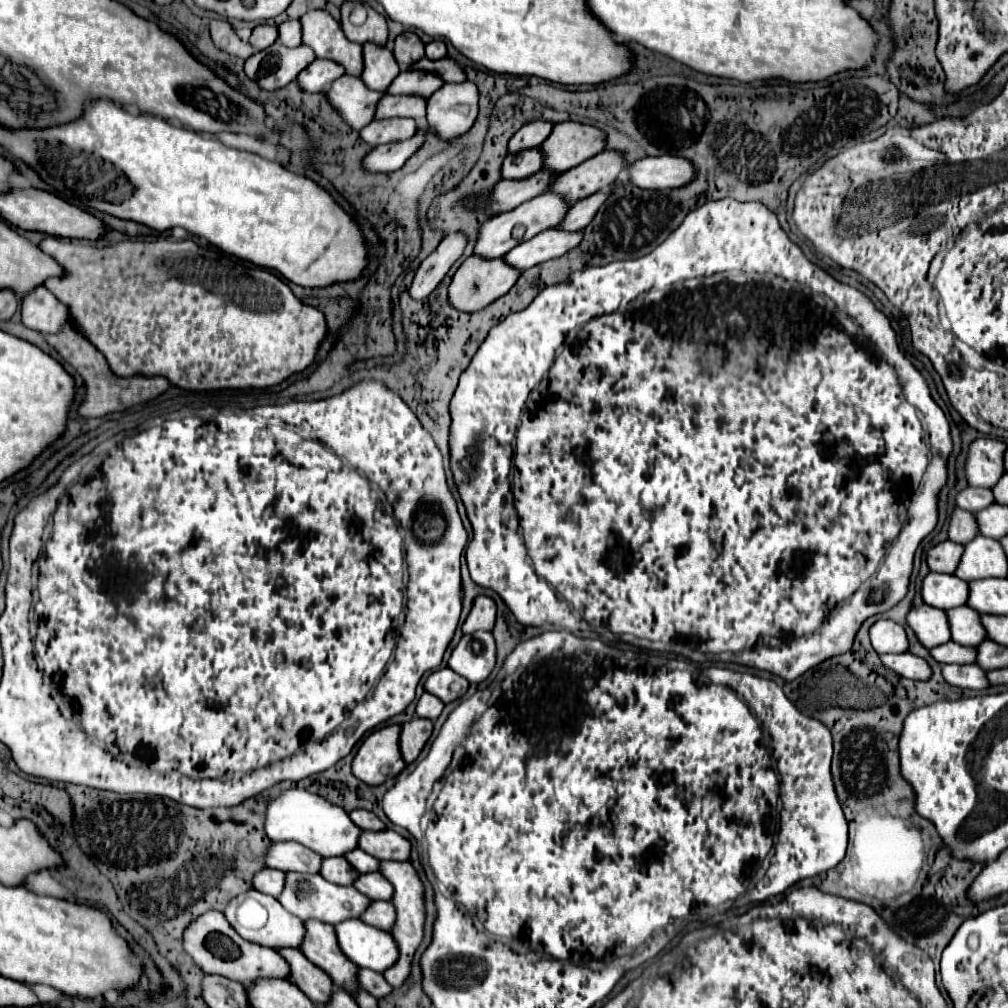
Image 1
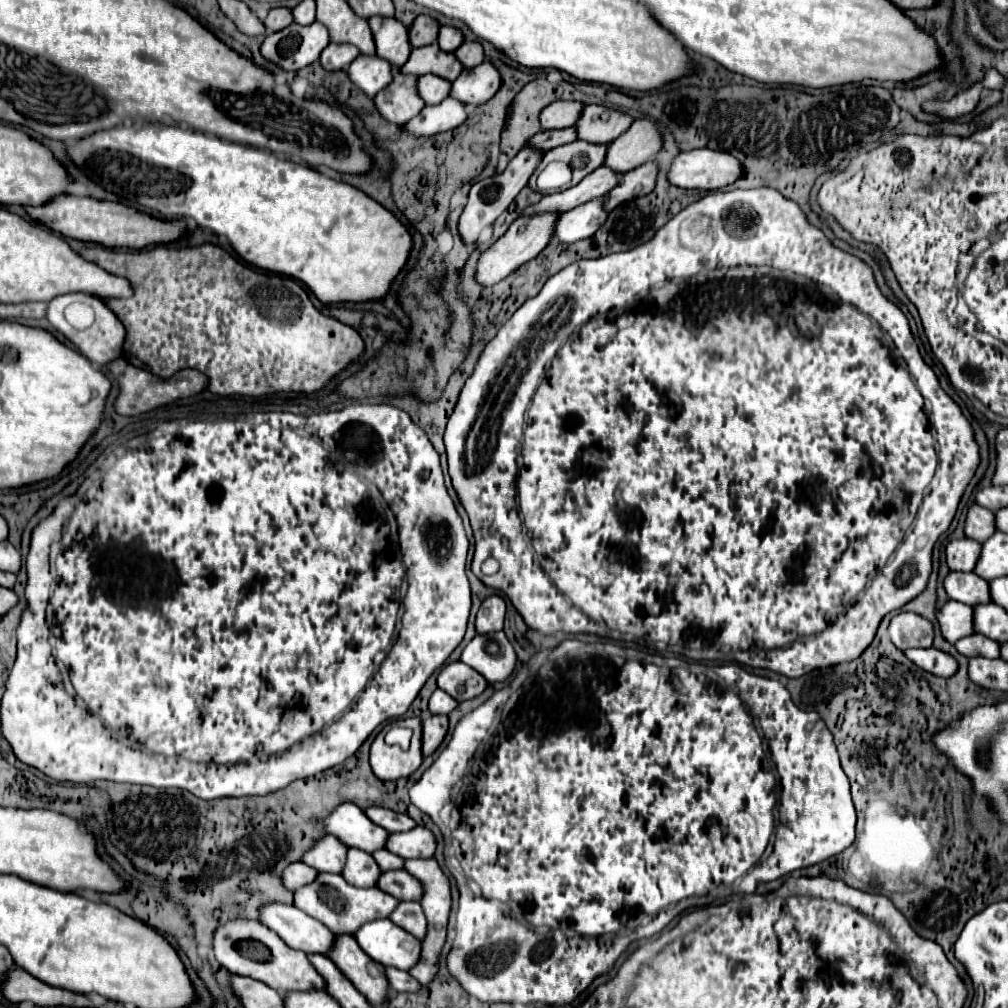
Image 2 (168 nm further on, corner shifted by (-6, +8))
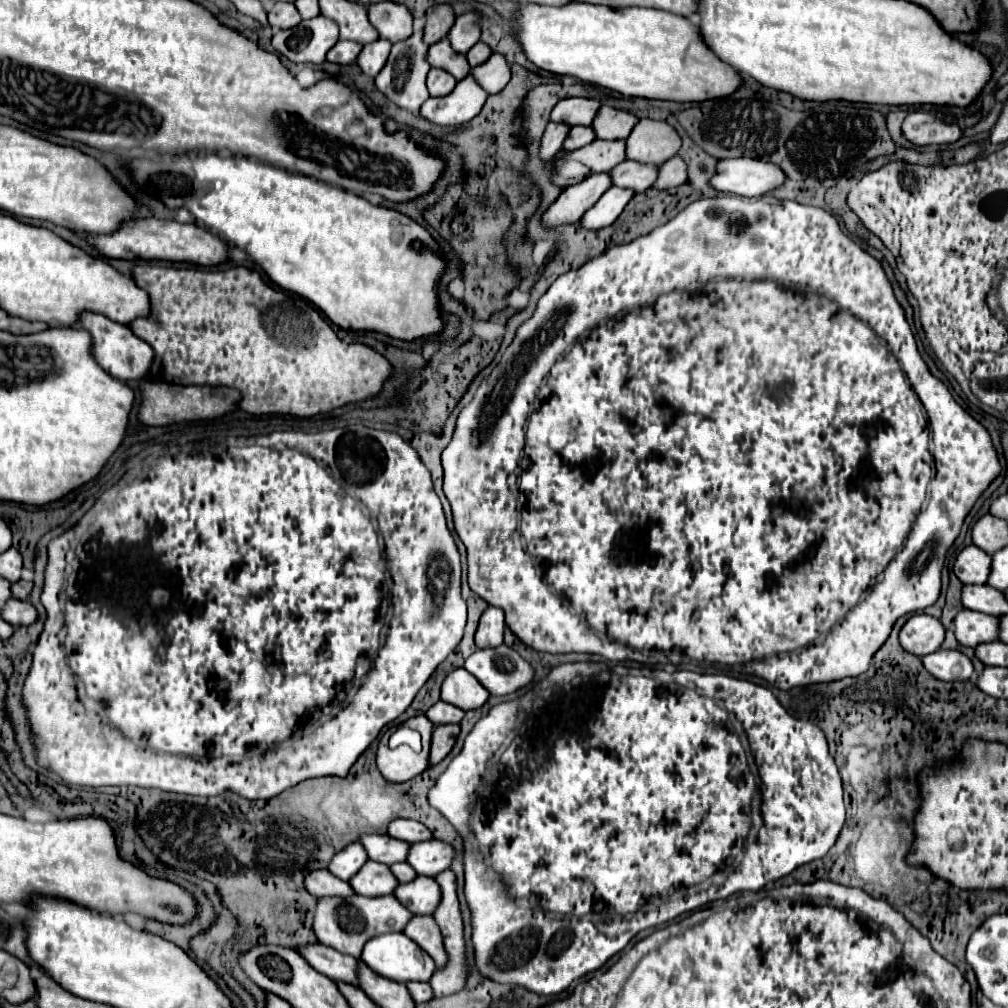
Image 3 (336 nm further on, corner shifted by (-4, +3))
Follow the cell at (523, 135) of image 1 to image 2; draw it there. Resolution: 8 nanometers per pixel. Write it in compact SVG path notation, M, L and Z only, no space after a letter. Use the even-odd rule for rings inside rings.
M555 101L541 111L541 131L573 127L581 115L583 103L577 101Z

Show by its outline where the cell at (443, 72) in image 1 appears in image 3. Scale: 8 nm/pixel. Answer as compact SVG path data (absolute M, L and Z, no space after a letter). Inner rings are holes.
M477 42L477 44L467 52L467 60L469 60L471 68L475 68L475 66L483 64L491 54L493 54L493 52L491 52L491 48L489 48L485 42Z

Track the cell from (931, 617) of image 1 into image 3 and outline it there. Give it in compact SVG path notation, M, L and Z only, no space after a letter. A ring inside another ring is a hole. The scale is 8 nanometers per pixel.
M963 610L955 618L955 636L963 646L979 646L983 642L999 640L999 618Z

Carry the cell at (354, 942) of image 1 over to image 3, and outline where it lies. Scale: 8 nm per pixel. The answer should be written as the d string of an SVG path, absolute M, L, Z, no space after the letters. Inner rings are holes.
M393 932L393 934L383 934L377 938L371 938L365 948L363 948L363 956L361 960L379 976L389 978L393 982L429 982L429 978L433 976L435 962L431 960L431 956L421 950L413 940L409 940L405 934L401 932Z

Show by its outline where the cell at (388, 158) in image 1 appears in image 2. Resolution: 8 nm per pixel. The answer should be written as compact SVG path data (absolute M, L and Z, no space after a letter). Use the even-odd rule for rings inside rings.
M447 97L439 105L423 107L423 111L405 125L407 135L413 137L427 137L455 129L467 119L465 105Z

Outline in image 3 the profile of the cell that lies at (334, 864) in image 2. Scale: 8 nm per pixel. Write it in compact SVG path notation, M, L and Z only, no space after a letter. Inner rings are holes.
M353 842L335 854L335 858L329 864L329 870L341 880L349 880L351 876L355 876L355 872L359 872L359 868L367 860L369 860L369 856L367 856L365 848L359 842Z

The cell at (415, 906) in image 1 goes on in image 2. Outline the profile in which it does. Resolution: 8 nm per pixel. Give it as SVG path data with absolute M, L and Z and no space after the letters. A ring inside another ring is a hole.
M407 859L403 869L409 871L415 879L419 879L423 885L423 891L425 891L419 905L423 907L425 917L427 917L427 935L421 941L421 959L409 969L409 975L413 975L421 985L425 985L437 973L437 961L439 961L437 957L439 957L439 951L441 951L441 947L445 943L445 935L447 935L447 919L449 919L449 909L451 909L449 879L443 875L443 871L435 859Z

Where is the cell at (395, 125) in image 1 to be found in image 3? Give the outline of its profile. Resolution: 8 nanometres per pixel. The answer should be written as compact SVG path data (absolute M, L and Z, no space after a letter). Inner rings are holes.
M417 24L415 30L413 30L413 34L407 40L401 40L399 44L393 44L389 60L383 66L383 72L379 72L379 76L375 76L377 88L391 102L395 102L401 108L411 110L413 114L417 114L419 108L421 108L421 104L429 98L429 92L427 92L427 86L425 86L425 78L427 78L427 72L431 68L427 64L427 48L429 46L423 42L423 28L421 28L421 24Z

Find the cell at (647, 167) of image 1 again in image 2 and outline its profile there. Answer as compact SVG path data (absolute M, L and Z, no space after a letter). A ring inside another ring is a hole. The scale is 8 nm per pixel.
M691 149L681 151L667 171L667 181L683 189L719 189L737 181L743 173L741 163L721 151Z

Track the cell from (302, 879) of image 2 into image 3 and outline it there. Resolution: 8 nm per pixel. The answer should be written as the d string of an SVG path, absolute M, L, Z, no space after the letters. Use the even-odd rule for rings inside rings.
M329 870L311 872L305 880L305 888L309 890L309 894L313 894L317 898L323 898L323 896L353 896L355 894L355 890L351 888L349 882L339 880Z

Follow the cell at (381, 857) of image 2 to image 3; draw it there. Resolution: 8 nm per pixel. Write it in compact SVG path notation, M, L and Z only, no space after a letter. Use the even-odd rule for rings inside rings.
M401 862L401 864L393 864L391 866L391 870L395 872L395 876L399 878L399 882L401 884L405 884L405 882L411 882L411 880L415 880L417 878L417 872L407 864L407 862Z

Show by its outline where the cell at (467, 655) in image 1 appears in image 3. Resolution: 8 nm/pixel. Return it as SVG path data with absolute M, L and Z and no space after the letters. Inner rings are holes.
M505 644L477 650L467 658L465 670L471 672L493 696L513 694L519 688L525 688L535 676L531 664Z

